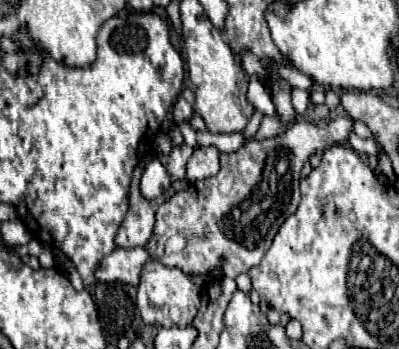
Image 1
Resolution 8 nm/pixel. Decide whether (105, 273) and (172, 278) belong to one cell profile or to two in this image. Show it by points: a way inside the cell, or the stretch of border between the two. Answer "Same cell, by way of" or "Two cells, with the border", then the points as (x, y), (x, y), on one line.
Two cells, with the border (137, 286), (139, 285), (144, 265), (147, 264), (147, 262), (151, 258)

